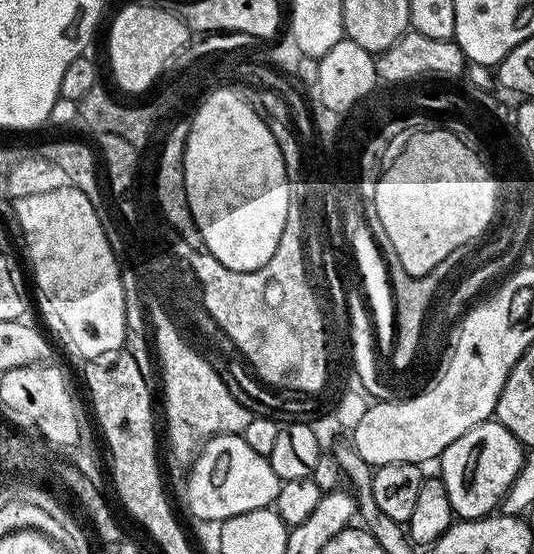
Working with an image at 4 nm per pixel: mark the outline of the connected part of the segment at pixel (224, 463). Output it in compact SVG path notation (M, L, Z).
M223 433L211 437L193 458L186 485L190 517L222 522L246 511L269 508L282 484L268 458L251 450L243 434Z

